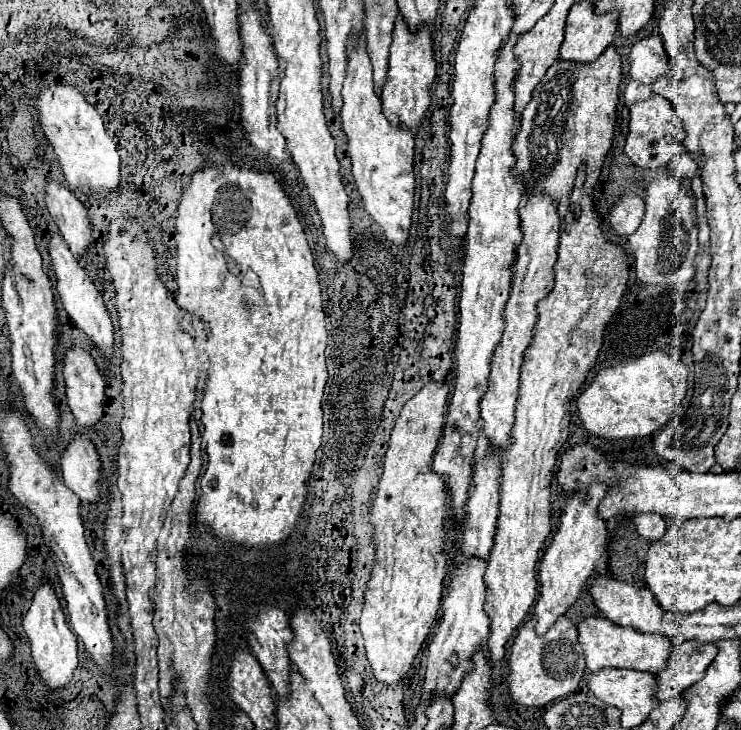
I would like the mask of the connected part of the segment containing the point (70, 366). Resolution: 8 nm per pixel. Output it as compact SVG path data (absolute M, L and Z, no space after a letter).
M71 348L65 354L63 376L67 382L67 404L77 426L89 430L103 418L105 380L89 352Z

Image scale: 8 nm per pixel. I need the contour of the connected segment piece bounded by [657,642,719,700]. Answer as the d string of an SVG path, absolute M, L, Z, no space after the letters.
M681 642L671 656L669 666L657 674L659 698L669 700L679 696L685 688L699 682L707 670L707 666L717 656L717 644L701 644L701 642Z

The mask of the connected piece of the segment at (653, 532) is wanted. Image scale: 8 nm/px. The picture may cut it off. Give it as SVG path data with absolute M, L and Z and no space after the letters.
M637 514L637 516L633 516L633 520L637 526L637 532L651 542L659 540L667 530L665 516L661 516L661 514Z

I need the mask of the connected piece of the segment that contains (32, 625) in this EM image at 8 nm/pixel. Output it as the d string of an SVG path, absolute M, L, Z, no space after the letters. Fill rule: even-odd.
M47 576L43 578L43 584L37 588L33 596L33 604L23 618L23 628L29 636L31 656L41 678L47 682L49 688L65 686L71 680L73 670L77 668L77 640L75 640L75 634L67 626L65 614L61 610L61 602Z

